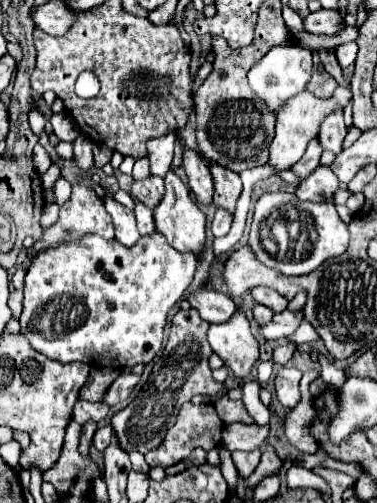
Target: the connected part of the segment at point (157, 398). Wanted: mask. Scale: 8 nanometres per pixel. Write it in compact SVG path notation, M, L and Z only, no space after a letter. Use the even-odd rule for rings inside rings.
M197 309L179 311L173 317L171 335L169 341L159 355L157 363L153 365L153 371L147 381L147 389L143 389L123 411L113 415L111 425L115 431L115 437L119 441L119 447L127 453L139 451L149 453L151 449L157 449L163 443L163 437L167 429L175 423L177 411L185 401L191 401L193 395L215 395L219 391L227 391L223 383L217 383L211 377L209 357L213 353L209 341L207 341L207 329L209 323L195 313Z

